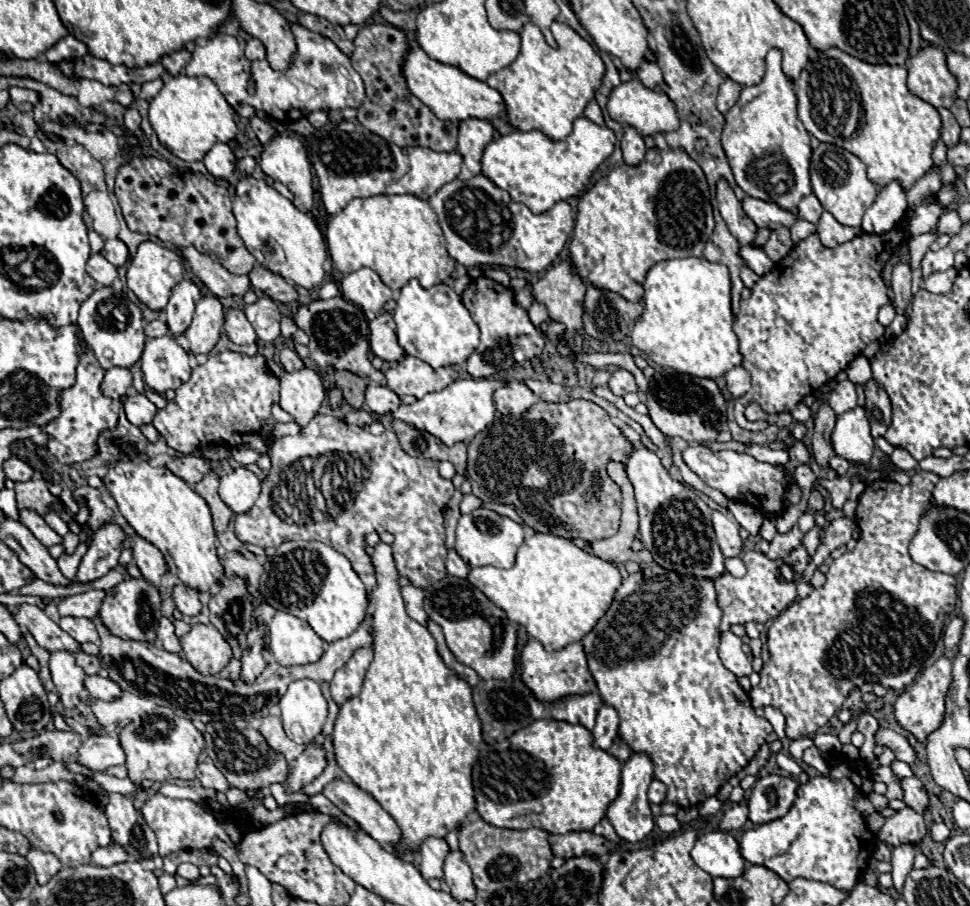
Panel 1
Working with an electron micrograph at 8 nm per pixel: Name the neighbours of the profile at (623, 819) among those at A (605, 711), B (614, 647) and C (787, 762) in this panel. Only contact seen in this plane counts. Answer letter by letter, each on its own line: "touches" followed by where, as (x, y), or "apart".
A: apart
B: touches (649, 758)
C: apart

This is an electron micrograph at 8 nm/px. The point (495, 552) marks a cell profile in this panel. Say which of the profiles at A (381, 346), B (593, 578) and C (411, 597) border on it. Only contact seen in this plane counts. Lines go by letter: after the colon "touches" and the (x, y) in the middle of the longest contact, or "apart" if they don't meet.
A: apart
B: touches (498, 566)
C: apart

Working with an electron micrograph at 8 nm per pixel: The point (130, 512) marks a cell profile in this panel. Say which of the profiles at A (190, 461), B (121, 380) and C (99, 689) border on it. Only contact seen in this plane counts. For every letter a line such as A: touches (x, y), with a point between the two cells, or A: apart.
A: touches (179, 477)
B: apart
C: apart

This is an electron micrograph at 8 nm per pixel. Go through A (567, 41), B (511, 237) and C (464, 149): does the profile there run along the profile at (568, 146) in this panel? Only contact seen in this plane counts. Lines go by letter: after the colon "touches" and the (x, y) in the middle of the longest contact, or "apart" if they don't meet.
A: touches (548, 136)
B: touches (518, 202)
C: touches (483, 150)

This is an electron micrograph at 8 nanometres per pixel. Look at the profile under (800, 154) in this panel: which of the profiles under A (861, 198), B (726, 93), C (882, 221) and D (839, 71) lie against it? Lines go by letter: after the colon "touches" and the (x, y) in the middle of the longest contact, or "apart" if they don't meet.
A: touches (809, 171)
B: touches (735, 101)
C: apart
D: touches (797, 109)

